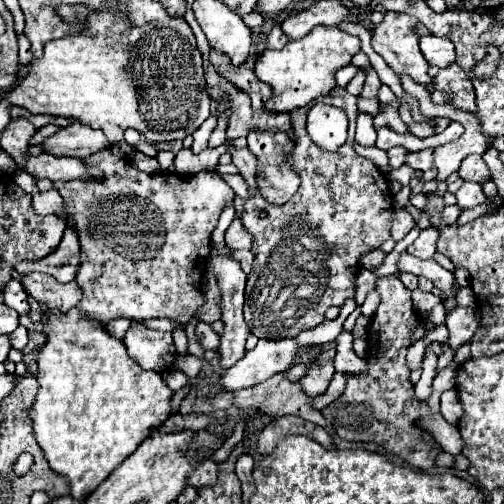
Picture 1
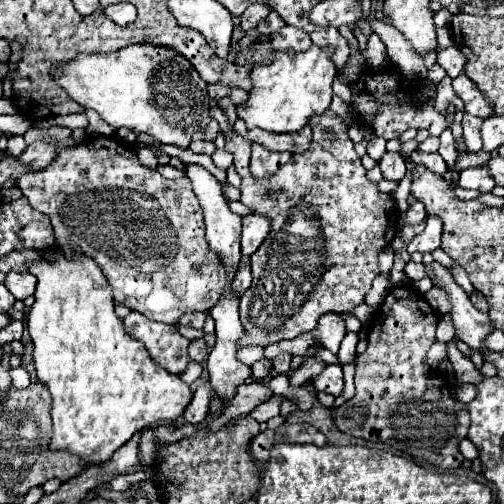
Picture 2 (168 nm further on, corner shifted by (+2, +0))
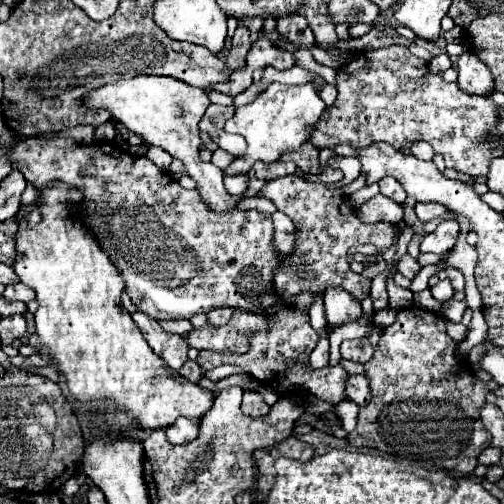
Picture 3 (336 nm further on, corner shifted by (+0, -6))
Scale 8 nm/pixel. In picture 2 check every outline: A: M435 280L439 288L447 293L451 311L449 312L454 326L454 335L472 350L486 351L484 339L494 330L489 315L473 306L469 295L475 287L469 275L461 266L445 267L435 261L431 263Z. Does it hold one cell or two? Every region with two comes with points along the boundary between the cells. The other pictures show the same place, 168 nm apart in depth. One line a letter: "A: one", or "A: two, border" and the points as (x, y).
A: two, border (449, 268), (453, 280), (468, 295)

